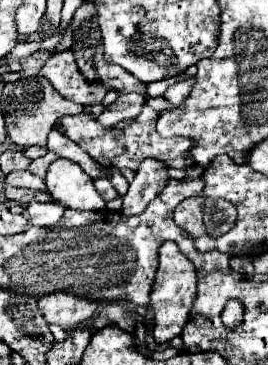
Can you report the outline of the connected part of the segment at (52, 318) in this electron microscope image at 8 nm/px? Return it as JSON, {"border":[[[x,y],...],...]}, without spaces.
{"border":[[[45,294],[39,298],[39,308],[45,316],[45,322],[59,324],[67,332],[91,318],[93,312],[97,312],[97,306],[97,302],[75,298],[73,294]]]}

